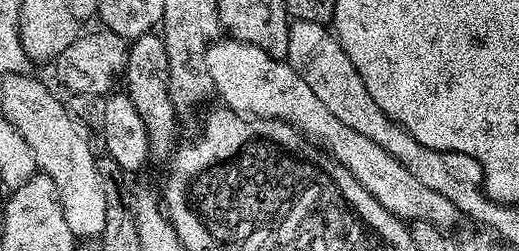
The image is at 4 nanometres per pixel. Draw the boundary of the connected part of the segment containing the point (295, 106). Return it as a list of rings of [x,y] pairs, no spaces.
[[[221,37],[209,44],[205,54],[207,69],[211,73],[214,92],[221,95],[220,102],[239,115],[255,119],[282,119],[301,132],[315,147],[333,156],[333,159],[351,177],[383,205],[390,213],[402,221],[427,221],[442,229],[453,229],[459,220],[459,212],[443,193],[427,189],[423,181],[411,177],[399,161],[387,154],[373,141],[367,141],[361,133],[347,129],[333,113],[307,89],[307,81],[295,73],[295,69],[285,59],[276,59],[263,49],[250,43],[240,43],[232,37]]]

